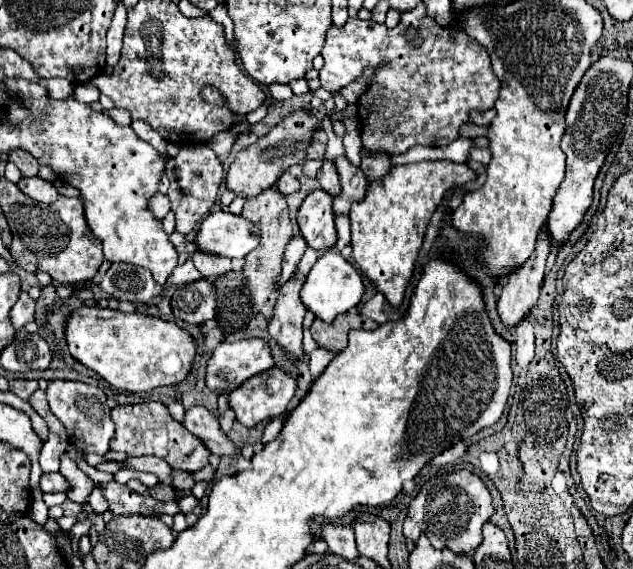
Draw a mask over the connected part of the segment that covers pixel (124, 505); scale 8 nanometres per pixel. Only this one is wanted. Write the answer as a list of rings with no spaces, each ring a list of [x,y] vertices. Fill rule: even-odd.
[[[117,481],[99,483],[97,485],[103,491],[103,497],[109,503],[109,511],[119,515],[143,515],[143,517],[155,517],[159,513],[165,515],[177,515],[179,505],[177,501],[155,501],[151,495],[139,495],[127,485],[121,485]]]

